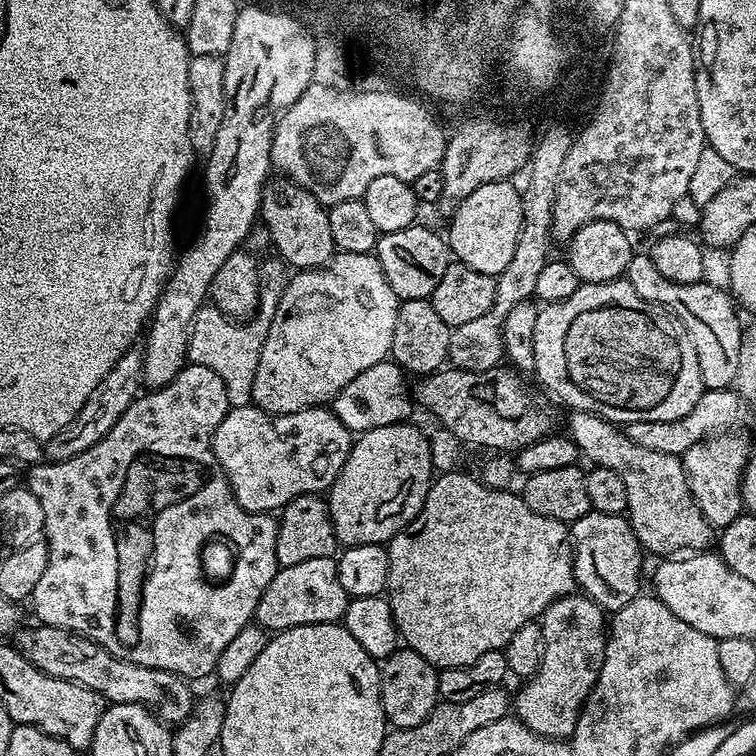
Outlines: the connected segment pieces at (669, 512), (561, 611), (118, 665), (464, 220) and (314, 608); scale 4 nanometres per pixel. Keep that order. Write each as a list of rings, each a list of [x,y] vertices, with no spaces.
[[[569,411],[567,435],[571,436],[581,457],[589,465],[614,470],[622,482],[626,482],[626,502],[628,503],[627,517],[632,524],[634,534],[638,538],[641,549],[645,553],[658,558],[658,546],[666,544],[668,536],[676,536],[676,522],[670,520],[688,520],[688,540],[692,532],[692,540],[696,542],[696,550],[704,550],[713,543],[714,529],[706,522],[702,510],[693,502],[690,486],[682,486],[684,461],[681,457],[670,454],[658,454],[658,450],[646,450],[630,442],[623,427],[602,418],[593,412]]]
[[[569,594],[547,607],[540,625],[543,638],[539,670],[523,683],[517,696],[515,693],[512,706],[517,719],[538,735],[566,740],[577,726],[577,719],[605,660],[606,616],[590,597]]]
[[[37,623],[36,628],[21,626],[14,633],[14,647],[20,655],[25,656],[35,668],[47,676],[59,680],[69,680],[71,684],[81,684],[100,693],[105,701],[114,704],[141,704],[152,715],[169,726],[179,726],[190,714],[194,695],[189,681],[183,676],[176,676],[166,670],[154,670],[150,666],[138,666],[122,658],[112,656],[98,642],[71,632],[68,628],[59,628],[49,624]]]
[[[507,180],[478,186],[474,194],[455,205],[452,225],[446,231],[448,247],[457,261],[487,276],[497,277],[510,258],[514,258],[514,246],[518,246],[518,234],[522,226],[522,195],[519,187]]]
[[[331,556],[310,558],[310,562],[298,562],[298,566],[280,568],[276,577],[266,586],[266,594],[256,607],[255,623],[269,633],[284,632],[294,626],[307,624],[335,624],[343,621],[350,597],[338,582],[338,566]]]

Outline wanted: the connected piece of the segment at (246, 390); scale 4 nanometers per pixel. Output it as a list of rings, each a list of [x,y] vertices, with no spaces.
[[[283,263],[264,264],[260,281],[260,304],[255,316],[237,322],[222,315],[214,306],[205,306],[196,311],[196,319],[192,321],[192,331],[188,342],[188,359],[193,364],[210,366],[222,378],[226,386],[229,405],[233,408],[244,408],[252,403],[254,390],[254,374],[258,370],[258,358],[262,350],[262,342],[266,342],[266,334],[270,330],[270,322],[274,318],[274,310],[278,310],[278,302],[284,293],[286,268]]]

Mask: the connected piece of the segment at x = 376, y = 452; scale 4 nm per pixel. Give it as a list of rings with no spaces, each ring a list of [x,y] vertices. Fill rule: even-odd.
[[[401,422],[359,433],[338,478],[334,478],[326,493],[337,541],[349,548],[367,544],[387,545],[389,540],[393,540],[420,513],[433,479],[434,469],[425,429],[415,428],[412,422]]]

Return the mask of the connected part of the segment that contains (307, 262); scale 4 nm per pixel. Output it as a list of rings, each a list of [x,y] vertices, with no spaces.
[[[276,179],[265,187],[264,195],[260,197],[259,219],[262,221],[263,231],[268,233],[271,247],[273,249],[276,247],[277,254],[281,256],[277,257],[289,269],[303,270],[322,267],[337,251],[334,238],[330,235],[328,208],[320,204],[318,198],[314,198],[314,194],[310,194],[292,180]]]

